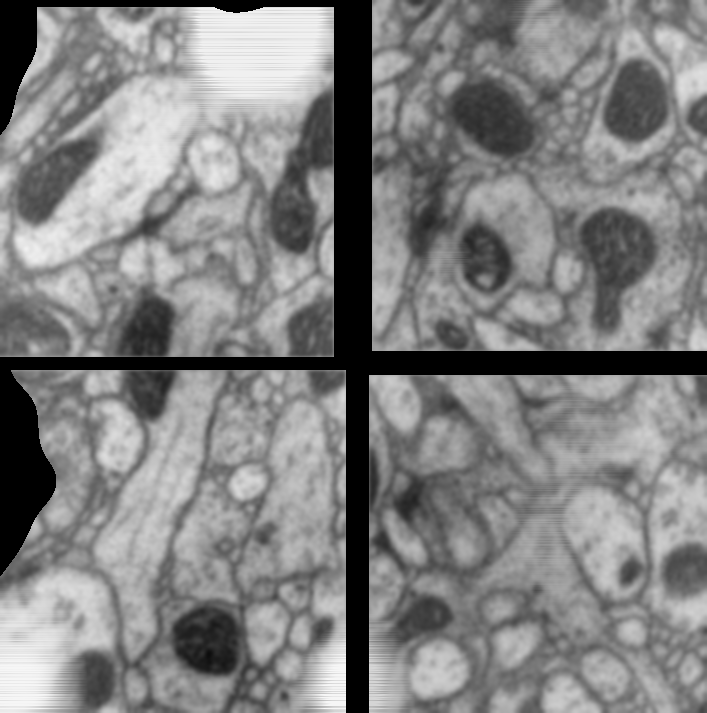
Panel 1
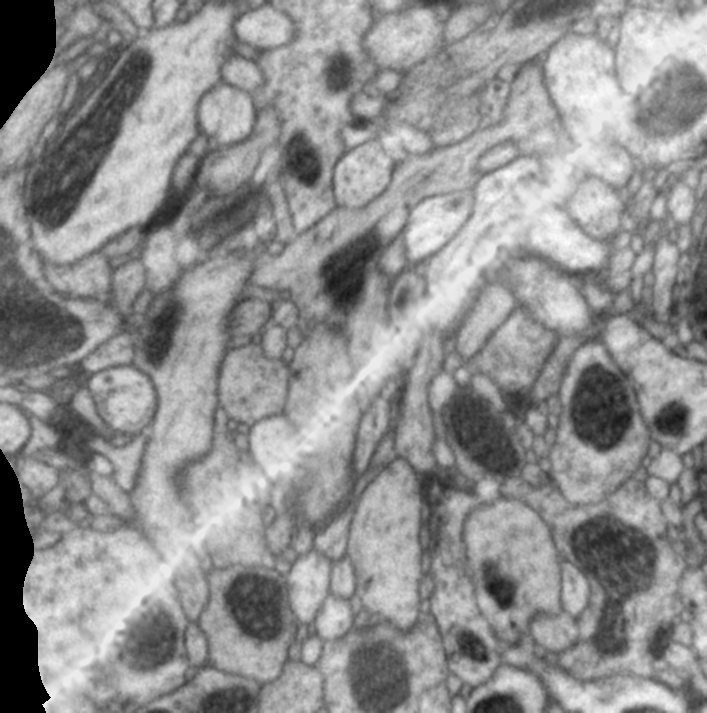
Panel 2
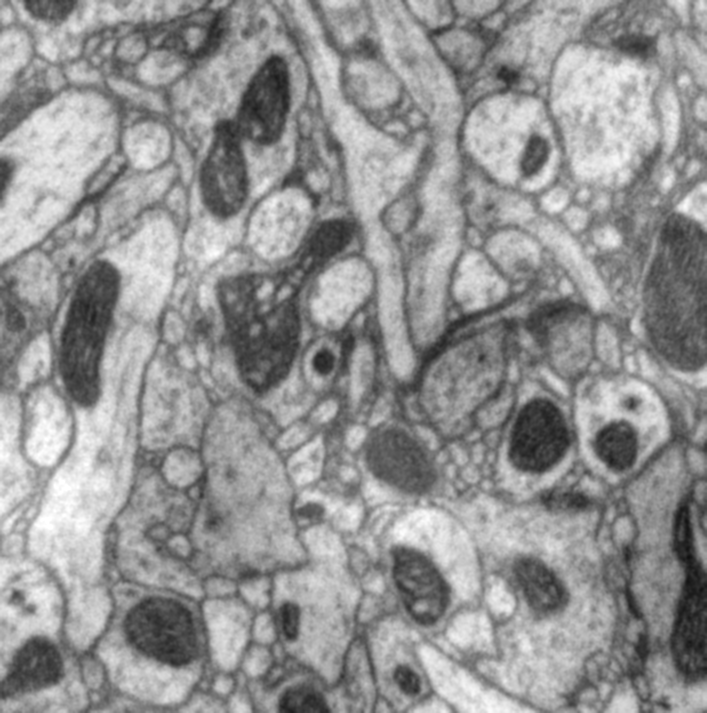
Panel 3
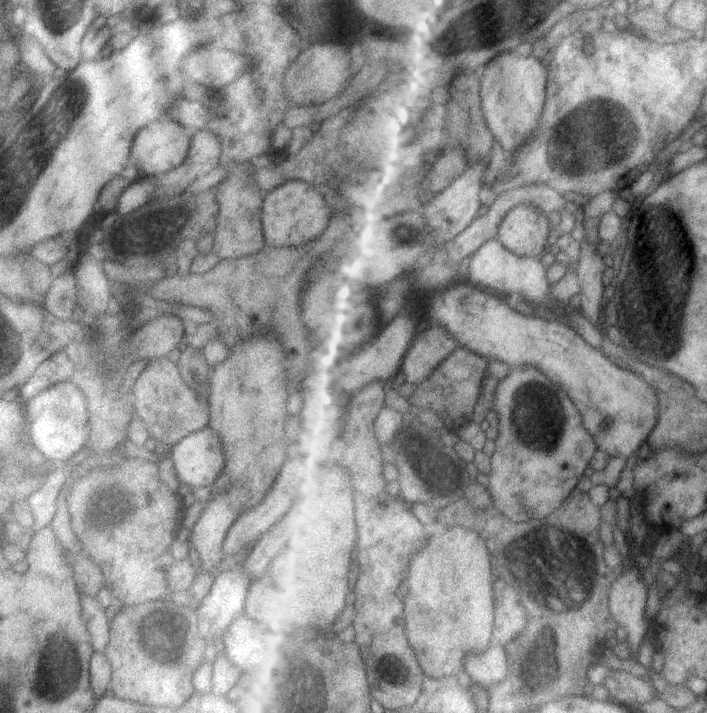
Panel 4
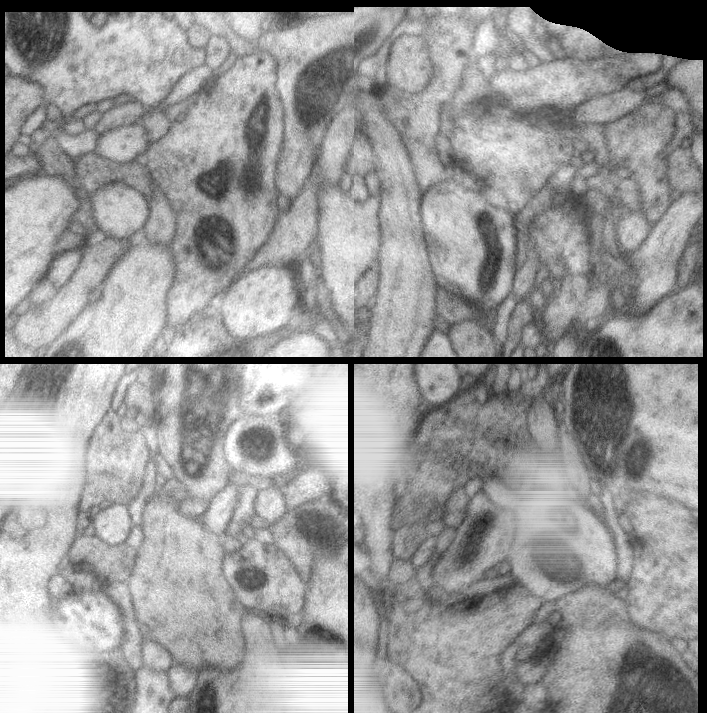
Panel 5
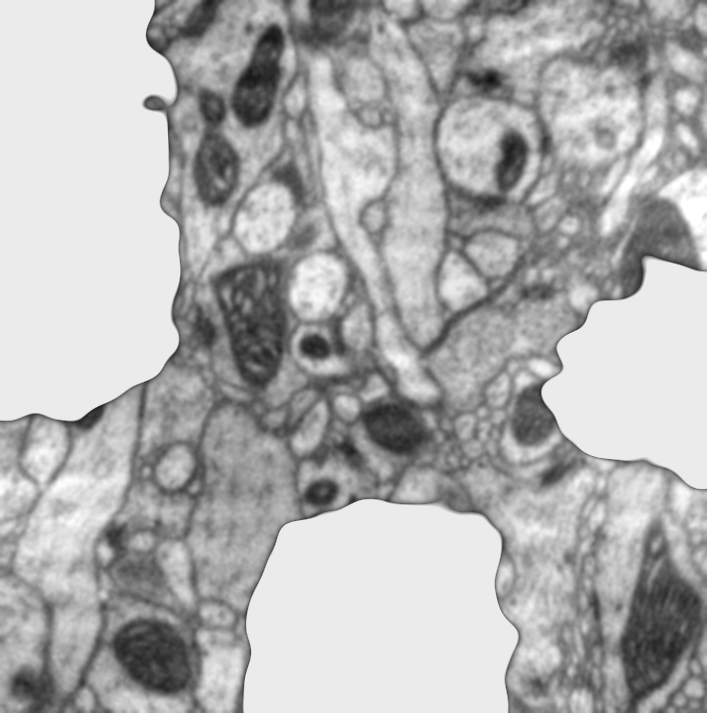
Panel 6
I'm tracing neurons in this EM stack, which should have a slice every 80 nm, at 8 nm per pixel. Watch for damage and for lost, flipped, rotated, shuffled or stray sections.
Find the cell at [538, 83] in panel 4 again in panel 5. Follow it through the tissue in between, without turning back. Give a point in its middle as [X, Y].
[469, 243]

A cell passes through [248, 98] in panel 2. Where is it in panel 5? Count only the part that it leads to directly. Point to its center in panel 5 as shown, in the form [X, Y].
[122, 210]

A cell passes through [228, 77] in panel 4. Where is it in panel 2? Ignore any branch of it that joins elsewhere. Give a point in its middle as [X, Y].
[267, 28]

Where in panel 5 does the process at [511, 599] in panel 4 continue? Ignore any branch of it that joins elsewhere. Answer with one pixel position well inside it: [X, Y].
[401, 696]

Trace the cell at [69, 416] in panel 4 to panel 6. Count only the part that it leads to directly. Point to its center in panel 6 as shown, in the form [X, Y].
[48, 447]

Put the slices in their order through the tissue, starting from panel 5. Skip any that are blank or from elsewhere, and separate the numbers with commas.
5, 6, 3, 1, 2, 4

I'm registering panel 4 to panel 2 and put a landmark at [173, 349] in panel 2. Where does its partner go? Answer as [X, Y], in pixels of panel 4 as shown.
[97, 365]

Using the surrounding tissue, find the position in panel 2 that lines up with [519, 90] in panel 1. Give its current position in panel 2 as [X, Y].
[492, 396]

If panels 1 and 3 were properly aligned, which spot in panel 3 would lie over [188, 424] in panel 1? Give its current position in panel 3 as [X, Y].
[120, 401]

